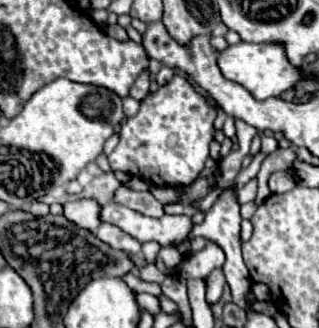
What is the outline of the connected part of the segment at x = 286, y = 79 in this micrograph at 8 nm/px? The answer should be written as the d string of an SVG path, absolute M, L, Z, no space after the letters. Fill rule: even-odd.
M239 42L235 46L227 46L225 50L219 52L217 64L219 64L219 70L223 72L223 78L247 88L247 92L251 92L251 96L255 96L255 100L267 100L271 96L281 96L285 90L293 88L303 78L303 70L293 68L287 62L283 46L279 46L279 44Z

